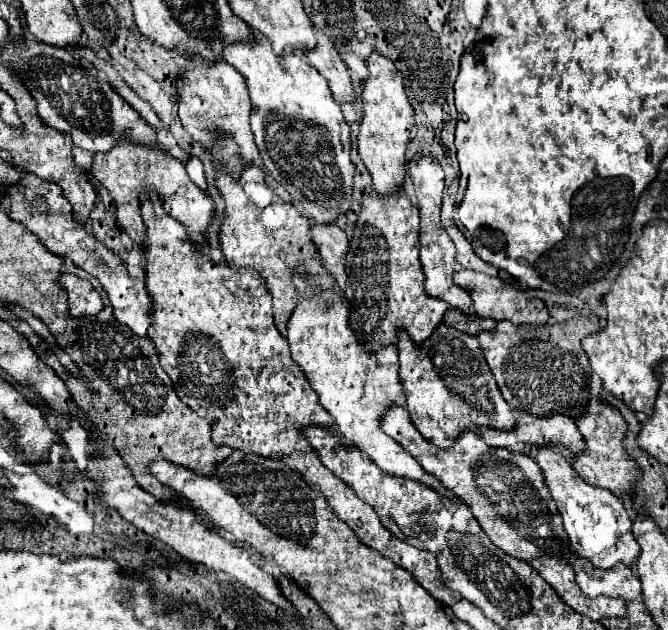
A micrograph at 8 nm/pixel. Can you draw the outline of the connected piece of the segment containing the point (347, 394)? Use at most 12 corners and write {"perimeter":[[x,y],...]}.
{"perimeter":[[332,287],[288,321],[340,435],[390,475],[450,493],[380,429],[398,347],[366,351]]}

